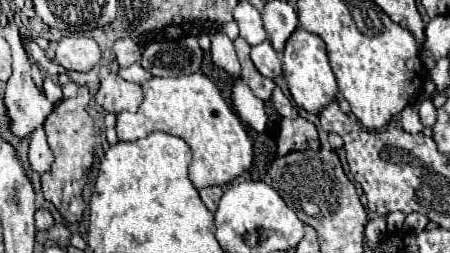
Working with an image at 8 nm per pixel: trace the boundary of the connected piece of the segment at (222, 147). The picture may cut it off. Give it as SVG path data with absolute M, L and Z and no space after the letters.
M193 72L175 78L151 78L141 84L141 88L143 104L139 106L139 110L135 114L117 114L119 140L133 142L145 138L155 130L183 138L193 152L189 180L197 190L207 186L225 186L241 172L250 169L253 142L211 78L201 72Z

